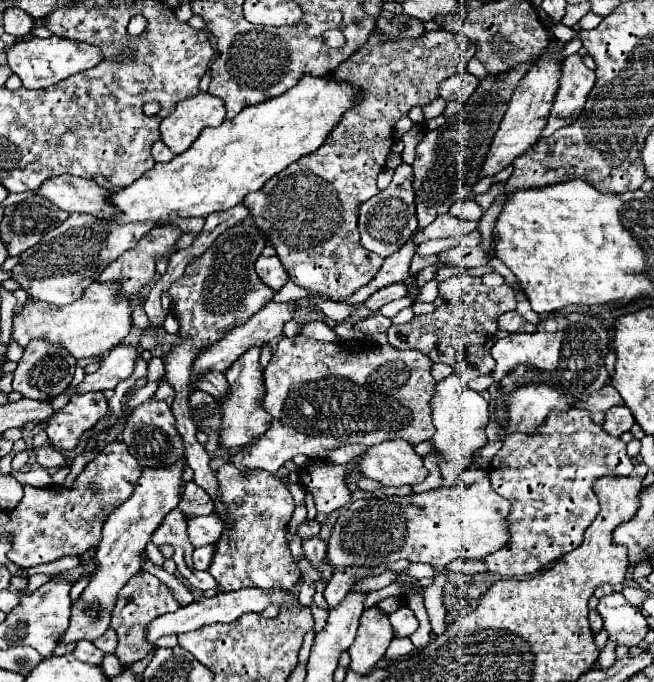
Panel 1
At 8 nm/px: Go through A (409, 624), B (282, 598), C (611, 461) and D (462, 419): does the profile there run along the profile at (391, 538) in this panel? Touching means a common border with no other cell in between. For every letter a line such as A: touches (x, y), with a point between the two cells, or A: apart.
A: apart
B: apart
C: touches (506, 518)
D: touches (457, 479)

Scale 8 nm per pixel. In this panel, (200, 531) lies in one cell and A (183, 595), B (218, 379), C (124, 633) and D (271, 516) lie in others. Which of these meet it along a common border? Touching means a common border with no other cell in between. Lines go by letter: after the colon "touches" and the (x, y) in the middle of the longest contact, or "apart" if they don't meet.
A: apart
B: apart
C: apart
D: touches (219, 535)

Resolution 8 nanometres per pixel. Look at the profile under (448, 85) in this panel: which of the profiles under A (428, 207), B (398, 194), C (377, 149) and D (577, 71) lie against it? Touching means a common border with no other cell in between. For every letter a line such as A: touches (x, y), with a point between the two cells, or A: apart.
A: touches (473, 91)
B: apart
C: touches (448, 78)
D: apart

